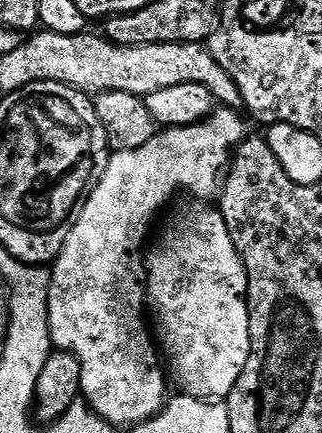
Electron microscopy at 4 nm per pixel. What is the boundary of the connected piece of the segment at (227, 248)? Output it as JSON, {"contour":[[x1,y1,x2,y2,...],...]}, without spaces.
{"contour":[[198,199,187,200,187,205,182,205,178,209,178,214,166,225,166,230,162,233,158,245,151,244,145,254,146,263,146,296,149,308,158,316,158,329,162,332,161,344,164,346,164,357,168,362,168,373,179,385,181,392,188,397,200,397,203,399,225,399,230,396,232,387,236,387,236,379,244,371,244,363,248,363,250,354,250,303,246,295,246,268,242,262,242,257,236,251,232,243,232,235,224,223,221,212,217,208,209,209,209,204]]}

